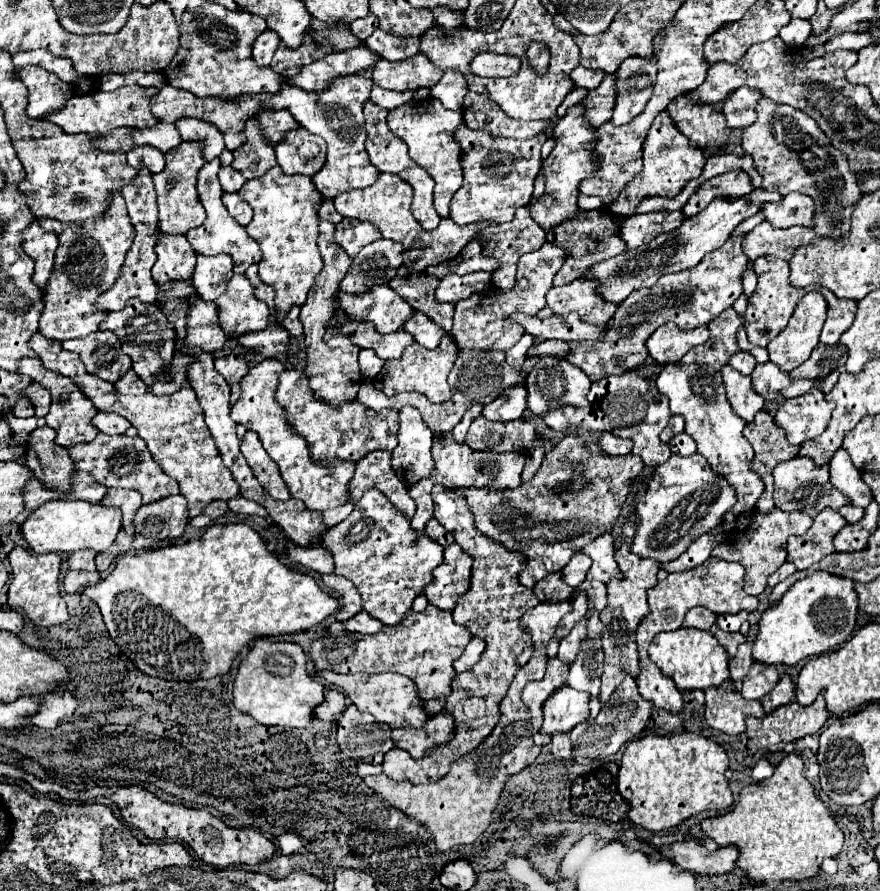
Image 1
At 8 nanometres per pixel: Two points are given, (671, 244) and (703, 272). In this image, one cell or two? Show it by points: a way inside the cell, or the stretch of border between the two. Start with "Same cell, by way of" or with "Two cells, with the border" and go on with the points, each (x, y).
Two cells, with the border (619, 304), (626, 300), (634, 291), (641, 288), (652, 288), (657, 283), (657, 280), (665, 274), (694, 268), (709, 252), (717, 251), (730, 239)

